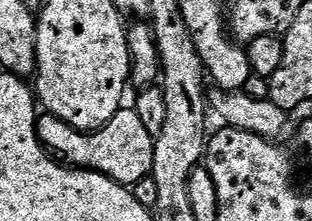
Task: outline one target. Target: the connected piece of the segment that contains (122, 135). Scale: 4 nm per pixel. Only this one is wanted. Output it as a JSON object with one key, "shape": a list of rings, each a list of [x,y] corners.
{"shape":[[[121,108],[102,129],[91,132],[76,130],[53,114],[44,112],[36,119],[36,138],[61,163],[72,168],[92,170],[95,174],[105,174],[119,186],[131,188],[138,184],[138,180],[152,173],[156,139],[146,132],[135,108]]]}

